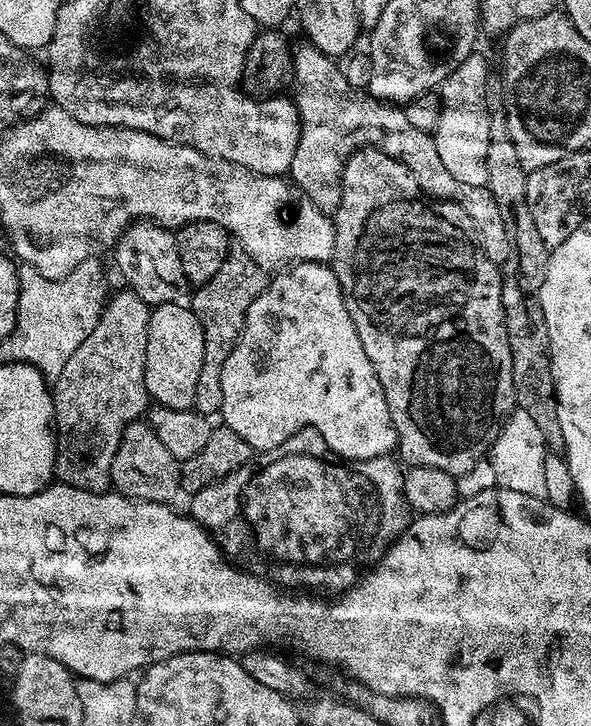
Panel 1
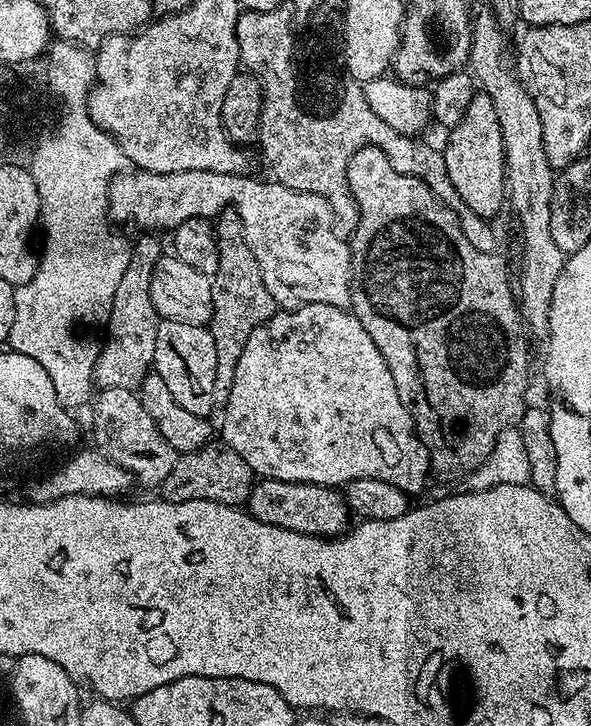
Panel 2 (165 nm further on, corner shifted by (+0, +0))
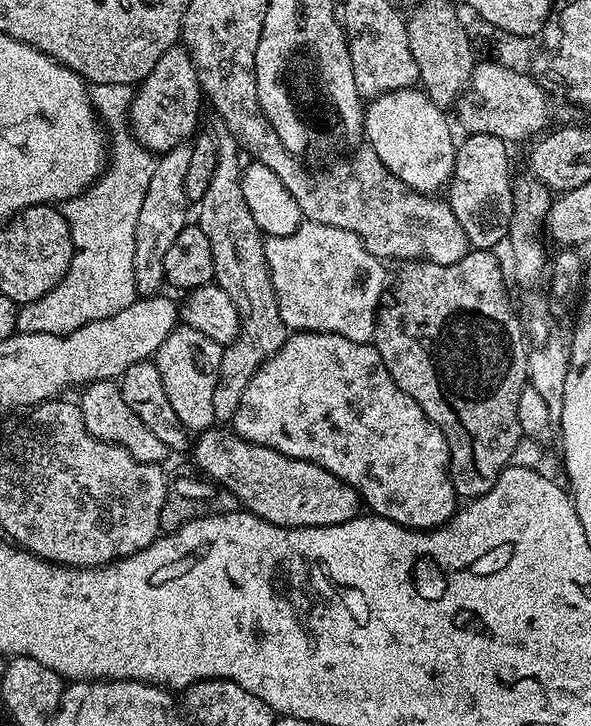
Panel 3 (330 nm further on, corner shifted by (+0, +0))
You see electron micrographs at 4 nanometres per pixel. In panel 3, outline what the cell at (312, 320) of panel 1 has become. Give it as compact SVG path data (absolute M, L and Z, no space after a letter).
M296 332L289 335L287 342L257 370L254 378L250 378L250 386L246 386L246 394L242 394L242 402L238 402L238 410L230 422L230 428L249 444L266 446L290 458L305 460L330 470L330 474L334 474L339 480L346 481L351 488L355 488L360 493L360 499L371 515L386 518L390 524L401 524L405 530L435 530L449 523L452 517L457 515L458 497L452 485L452 478L448 475L446 438L442 430L438 430L438 426L434 426L434 422L426 418L422 406L418 406L418 402L414 402L410 394L402 391L394 382L394 378L390 378L390 370L386 370L375 343L350 342L350 338L342 338L338 334L329 332Z

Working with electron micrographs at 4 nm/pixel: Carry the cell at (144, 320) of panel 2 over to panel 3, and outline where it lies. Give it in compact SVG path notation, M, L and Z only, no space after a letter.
M187 143L171 148L157 159L150 187L146 189L146 199L142 201L142 211L138 214L138 230L134 230L134 282L141 297L155 296L165 287L164 263L170 245L182 230L189 227L186 198L186 169L190 163L190 147Z

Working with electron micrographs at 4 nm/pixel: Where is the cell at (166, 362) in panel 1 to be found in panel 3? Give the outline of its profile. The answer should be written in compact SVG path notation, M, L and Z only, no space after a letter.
M177 326L155 354L154 363L158 366L158 374L162 374L166 398L170 400L174 414L178 414L178 422L182 422L189 433L202 433L217 423L214 418L214 386L218 386L221 351L222 345L206 338L206 334L187 326Z

